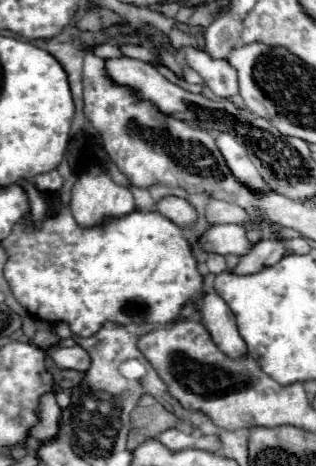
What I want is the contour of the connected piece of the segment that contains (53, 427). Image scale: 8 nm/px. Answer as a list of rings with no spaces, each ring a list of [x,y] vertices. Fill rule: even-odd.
[[[46,393],[40,401],[40,423],[32,429],[32,435],[38,437],[40,441],[52,441],[58,431],[60,431],[60,425],[62,425],[62,409],[58,407],[56,399],[52,393]]]

